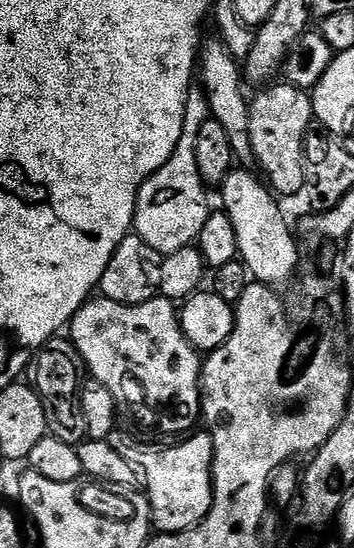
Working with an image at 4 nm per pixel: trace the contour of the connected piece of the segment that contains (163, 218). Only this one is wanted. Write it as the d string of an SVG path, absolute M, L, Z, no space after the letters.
M190 89L183 120L183 136L179 136L179 144L171 160L167 160L159 172L152 174L137 194L137 215L133 217L135 234L162 256L194 245L210 216L211 206L205 195L207 187L199 176L199 164L195 164L195 140L199 140L199 128L203 128L210 118L205 91Z

